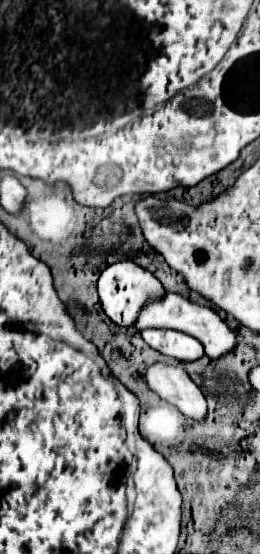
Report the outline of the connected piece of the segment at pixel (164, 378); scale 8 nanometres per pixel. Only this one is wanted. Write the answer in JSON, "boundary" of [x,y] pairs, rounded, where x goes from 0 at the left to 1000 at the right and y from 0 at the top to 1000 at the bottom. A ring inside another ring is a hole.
{"boundary":[[[596,653],[565,668],[565,693],[596,711],[612,711],[635,726],[665,729],[712,751],[742,758],[773,758],[788,751],[788,715],[696,661]]]}

